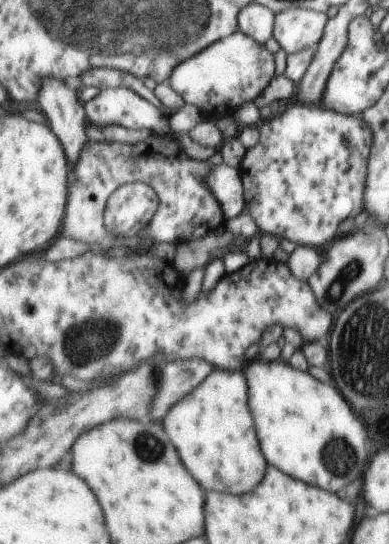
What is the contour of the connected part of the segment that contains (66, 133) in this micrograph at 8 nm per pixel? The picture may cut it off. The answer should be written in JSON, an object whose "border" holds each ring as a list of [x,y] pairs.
{"border":[[[45,78],[38,103],[40,104],[46,123],[48,123],[63,144],[71,170],[70,175],[72,176],[72,172],[75,171],[77,164],[81,161],[83,152],[89,145],[88,133],[86,133],[89,121],[85,105],[79,99],[79,86],[62,82],[61,80],[54,80],[53,78]]]}

